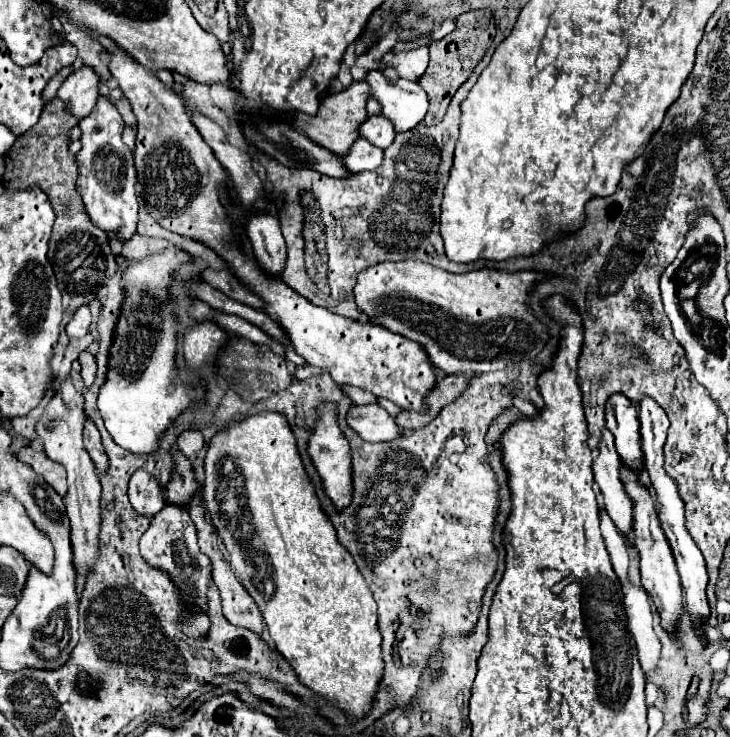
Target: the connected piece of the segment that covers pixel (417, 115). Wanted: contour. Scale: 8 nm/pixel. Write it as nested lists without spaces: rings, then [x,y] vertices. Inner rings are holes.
[[[381,69],[369,71],[365,81],[371,87],[371,97],[379,101],[381,115],[387,117],[395,131],[409,131],[423,121],[427,113],[427,93],[415,81],[389,81]]]

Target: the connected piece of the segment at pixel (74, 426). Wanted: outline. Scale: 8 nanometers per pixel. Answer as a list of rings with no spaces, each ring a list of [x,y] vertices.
[[[71,379],[63,381],[57,395],[49,401],[43,415],[37,423],[37,437],[43,443],[43,449],[47,457],[51,457],[55,463],[61,463],[67,471],[67,515],[71,521],[71,545],[75,551],[75,567],[77,567],[77,583],[79,589],[85,585],[85,577],[95,565],[97,559],[97,535],[99,535],[99,523],[101,523],[101,509],[99,509],[99,497],[101,497],[101,485],[99,485],[99,473],[89,457],[87,449],[83,447],[83,425],[85,425],[85,411],[83,411],[83,395],[73,387]]]

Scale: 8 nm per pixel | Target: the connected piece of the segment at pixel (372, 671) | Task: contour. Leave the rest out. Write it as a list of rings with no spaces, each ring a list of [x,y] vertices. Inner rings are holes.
[[[261,411],[249,419],[231,423],[227,429],[221,429],[211,439],[204,459],[202,494],[203,489],[217,489],[217,469],[227,455],[233,457],[241,469],[241,475],[245,477],[245,499],[251,513],[251,525],[255,529],[253,539],[247,541],[241,539],[239,529],[231,529],[229,537],[221,537],[227,561],[235,569],[245,591],[257,603],[277,651],[285,655],[301,683],[339,709],[345,709],[351,719],[367,715],[377,683],[383,675],[377,605],[359,567],[353,561],[353,555],[339,543],[331,519],[319,505],[315,485],[305,471],[303,459],[297,451],[297,439],[287,417],[275,411]]]

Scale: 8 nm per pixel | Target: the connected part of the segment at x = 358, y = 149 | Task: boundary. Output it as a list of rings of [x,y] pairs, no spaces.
[[[357,139],[347,155],[341,155],[339,161],[349,173],[359,173],[359,171],[371,171],[381,165],[383,161],[383,151],[367,143],[365,139]]]

